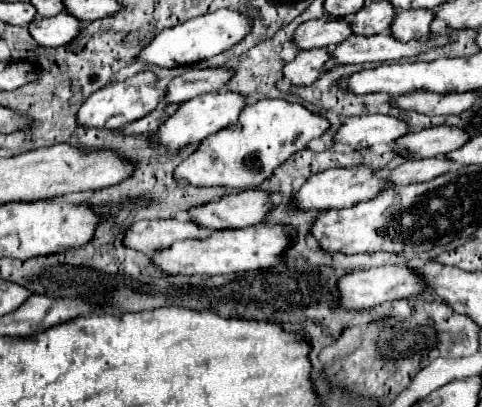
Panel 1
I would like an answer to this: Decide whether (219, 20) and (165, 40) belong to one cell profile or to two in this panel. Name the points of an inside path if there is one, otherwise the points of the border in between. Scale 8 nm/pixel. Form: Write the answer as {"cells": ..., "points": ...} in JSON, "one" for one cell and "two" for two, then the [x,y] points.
{"cells":"one","points":[[179,40]]}

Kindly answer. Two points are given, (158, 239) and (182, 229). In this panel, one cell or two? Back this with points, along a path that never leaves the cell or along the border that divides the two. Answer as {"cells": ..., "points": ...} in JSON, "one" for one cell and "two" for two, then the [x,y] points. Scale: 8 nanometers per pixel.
{"cells":"one","points":[[170,236]]}

